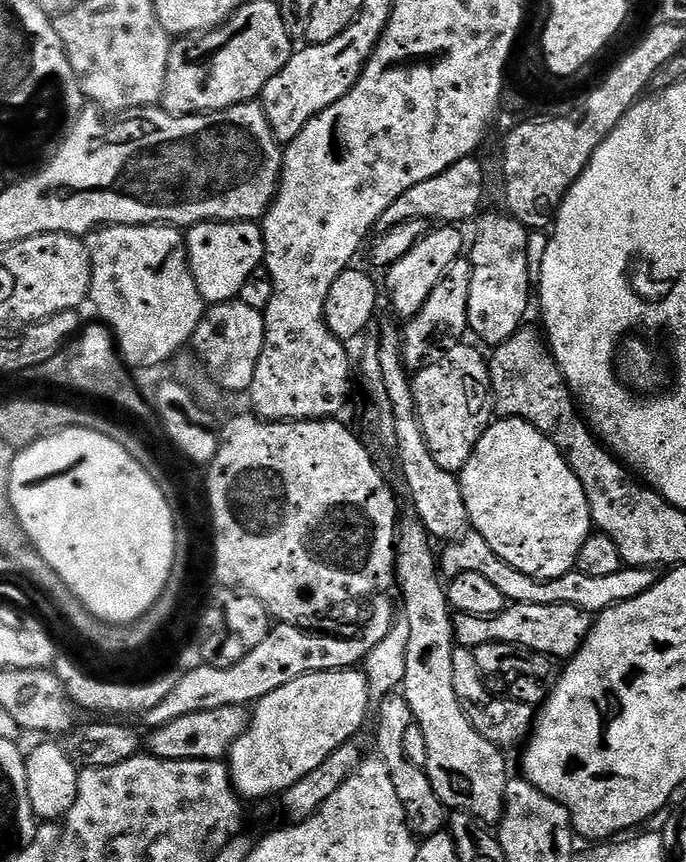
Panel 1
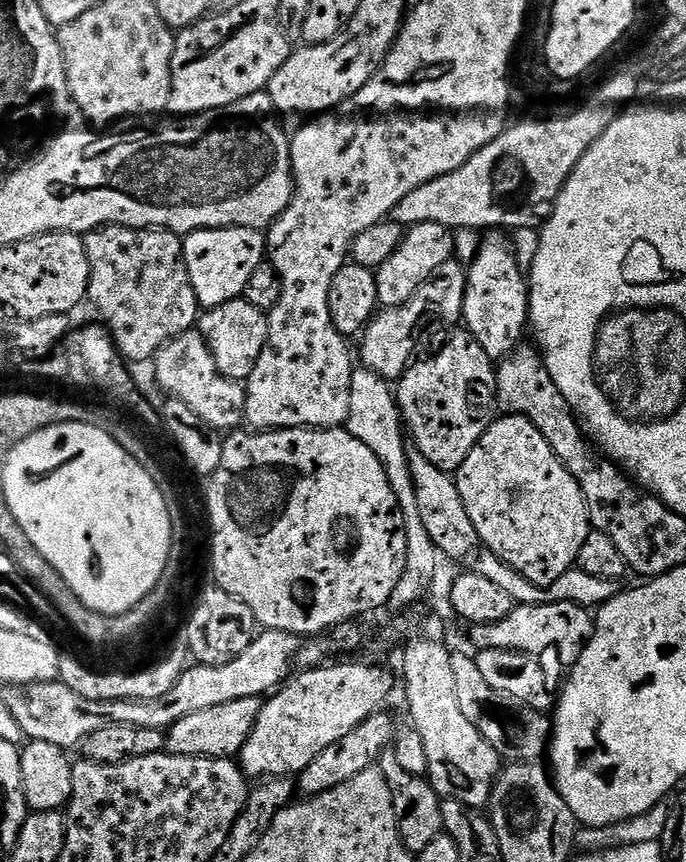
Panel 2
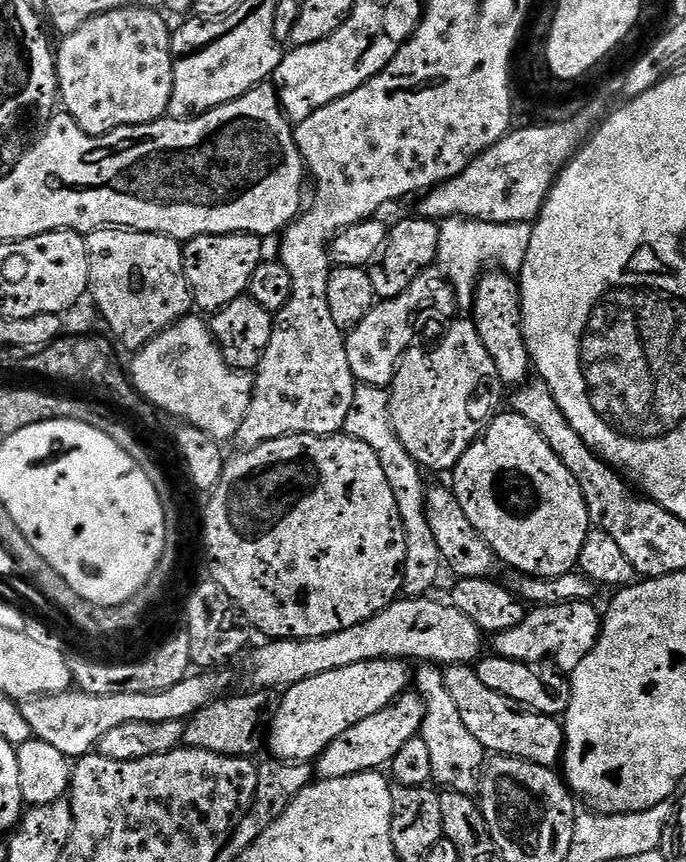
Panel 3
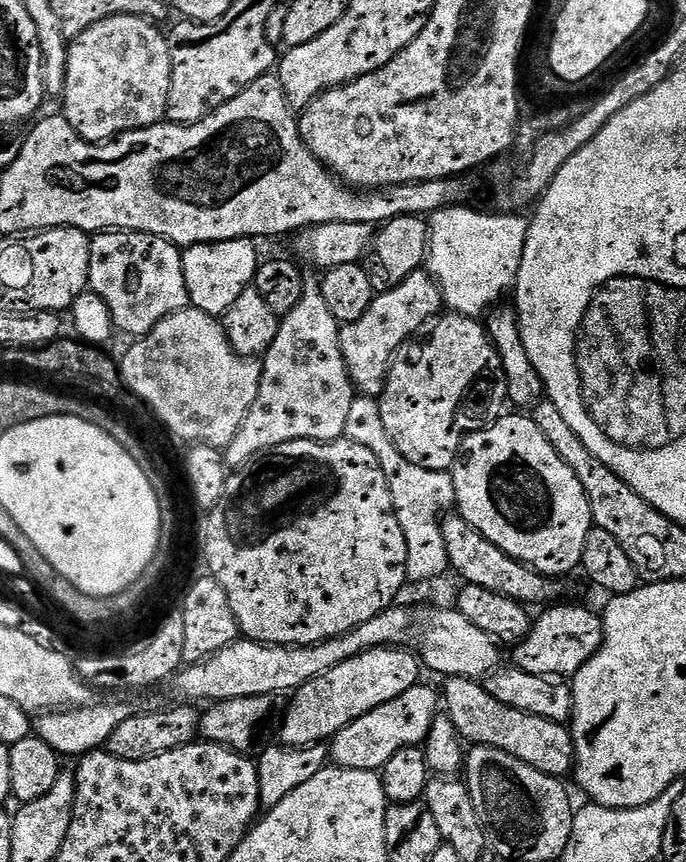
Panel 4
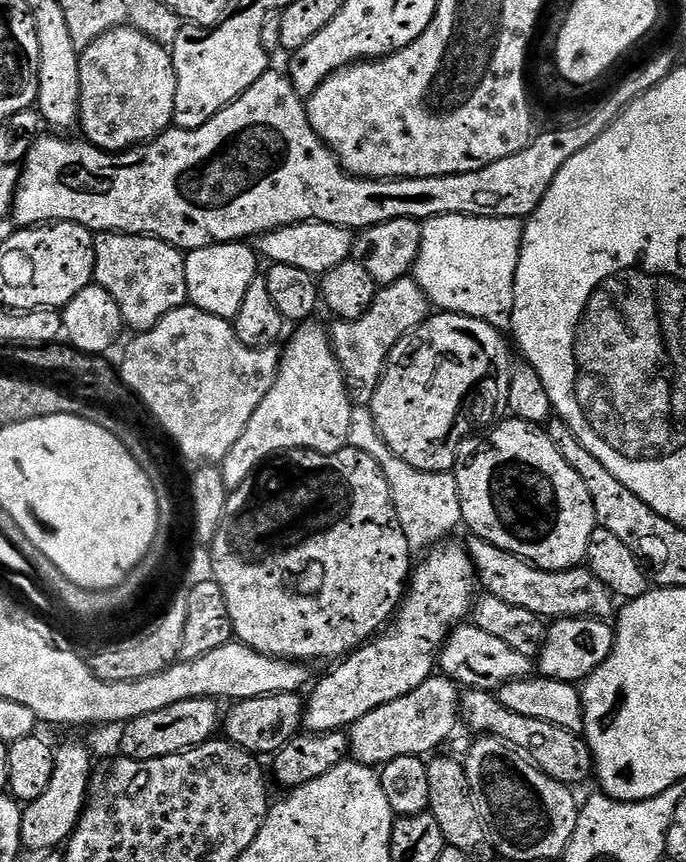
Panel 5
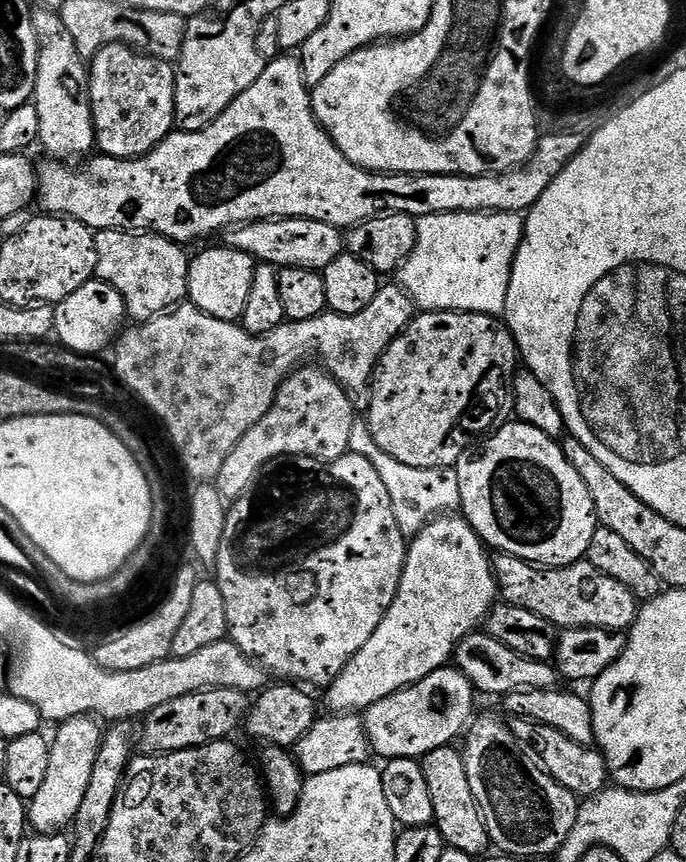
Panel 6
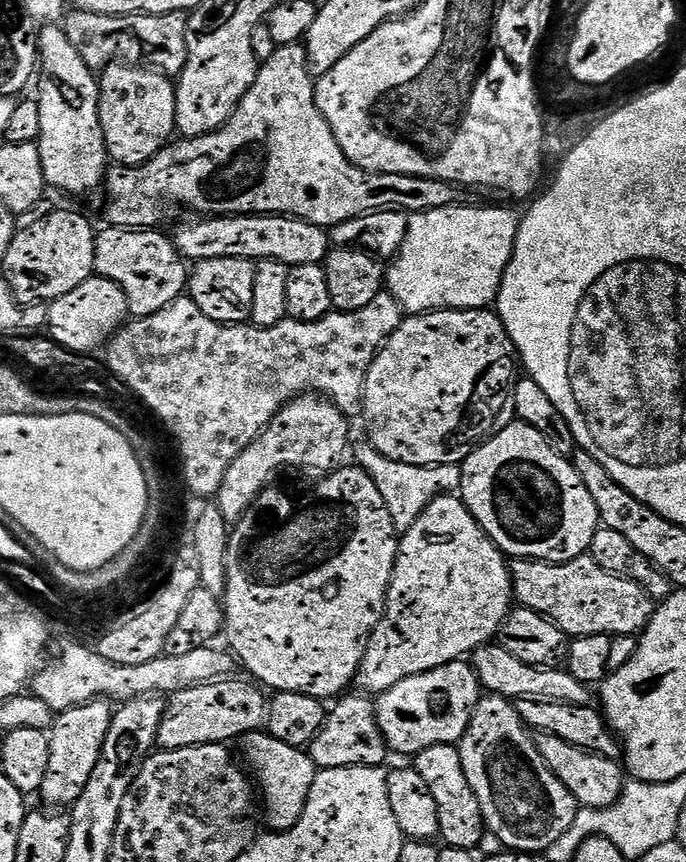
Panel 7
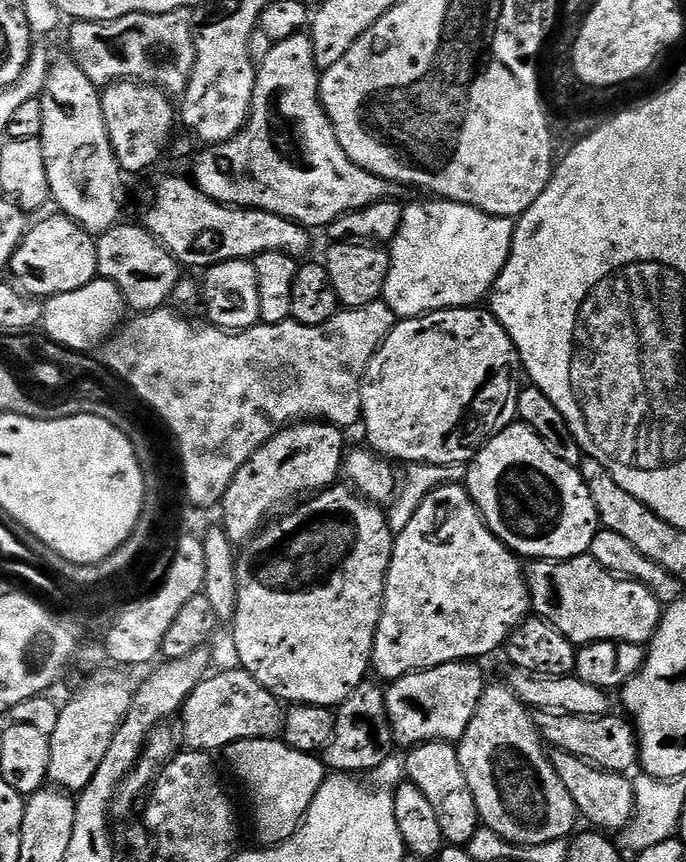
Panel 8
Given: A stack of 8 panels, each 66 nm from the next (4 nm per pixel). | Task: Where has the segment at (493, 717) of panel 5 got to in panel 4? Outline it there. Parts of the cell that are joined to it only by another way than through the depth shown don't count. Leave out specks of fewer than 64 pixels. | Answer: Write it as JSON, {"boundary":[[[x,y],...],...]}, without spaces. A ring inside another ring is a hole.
{"boundary":[[[450,676],[443,684],[442,704],[448,719],[454,722],[461,741],[472,746],[506,750],[506,754],[514,754],[514,758],[534,766],[534,770],[542,770],[557,778],[564,778],[567,772],[569,775],[575,769],[576,743],[568,724],[550,722],[546,718],[514,710],[514,706],[502,706],[498,698],[490,698],[483,683],[475,680]]]}

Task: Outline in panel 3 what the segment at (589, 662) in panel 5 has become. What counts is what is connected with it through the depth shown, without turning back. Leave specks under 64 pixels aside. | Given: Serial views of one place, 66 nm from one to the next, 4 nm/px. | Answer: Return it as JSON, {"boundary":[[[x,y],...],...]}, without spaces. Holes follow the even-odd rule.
{"boundary":[[[575,600],[565,604],[541,604],[525,611],[524,620],[505,632],[495,633],[490,640],[491,651],[502,658],[514,658],[514,662],[540,666],[547,656],[564,671],[570,674],[594,650],[600,636],[601,613],[596,613],[595,603]]]}

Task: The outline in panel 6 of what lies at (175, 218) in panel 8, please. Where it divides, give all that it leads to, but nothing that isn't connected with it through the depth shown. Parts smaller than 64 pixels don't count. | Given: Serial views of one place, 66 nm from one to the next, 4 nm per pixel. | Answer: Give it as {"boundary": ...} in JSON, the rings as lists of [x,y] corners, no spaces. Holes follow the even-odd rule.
{"boundary":[[[306,218],[256,220],[252,224],[227,229],[222,239],[227,247],[250,254],[261,264],[273,264],[278,269],[302,266],[318,273],[323,273],[324,268],[330,266],[330,262],[334,262],[334,258],[338,258],[346,248],[346,236],[341,229]]]}

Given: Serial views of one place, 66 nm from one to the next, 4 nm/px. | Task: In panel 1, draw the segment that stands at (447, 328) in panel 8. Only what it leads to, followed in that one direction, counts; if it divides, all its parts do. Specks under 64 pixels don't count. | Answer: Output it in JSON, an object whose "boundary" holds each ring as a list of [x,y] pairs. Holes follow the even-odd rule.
{"boundary":[[[464,342],[453,343],[456,345],[441,360],[425,363],[412,376],[416,413],[422,434],[426,434],[426,446],[430,446],[430,454],[434,454],[434,462],[442,470],[457,474],[470,462],[474,446],[478,446],[482,434],[494,420],[488,360],[479,347],[460,343]]]}

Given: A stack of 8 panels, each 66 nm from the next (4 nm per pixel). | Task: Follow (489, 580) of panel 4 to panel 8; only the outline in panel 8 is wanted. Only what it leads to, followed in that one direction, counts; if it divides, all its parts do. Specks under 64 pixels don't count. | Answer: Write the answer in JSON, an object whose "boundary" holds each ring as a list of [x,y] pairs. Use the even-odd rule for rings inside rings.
{"boundary":[[[590,554],[575,556],[569,560],[534,560],[527,565],[526,579],[530,608],[535,615],[550,622],[560,633],[577,646],[593,644],[599,640],[615,640],[626,644],[647,645],[660,624],[662,606],[656,595],[637,580],[626,580],[607,572]]]}

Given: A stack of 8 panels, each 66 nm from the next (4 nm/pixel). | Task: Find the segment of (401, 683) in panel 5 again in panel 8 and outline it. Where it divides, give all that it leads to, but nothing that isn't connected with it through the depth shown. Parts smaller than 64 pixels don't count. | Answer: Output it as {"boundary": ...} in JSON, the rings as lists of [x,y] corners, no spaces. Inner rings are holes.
{"boundary":[[[463,483],[444,484],[441,488],[434,489],[426,494],[425,500],[415,510],[413,518],[407,523],[406,528],[394,536],[392,542],[392,557],[386,574],[386,586],[384,587],[384,605],[378,622],[378,630],[374,638],[374,650],[372,651],[371,671],[381,676],[384,682],[391,682],[402,678],[411,672],[421,672],[427,668],[437,668],[443,664],[459,664],[461,662],[476,662],[479,656],[488,656],[505,647],[510,634],[522,621],[530,615],[530,597],[528,595],[528,582],[526,568],[521,557],[510,551],[501,540],[491,532],[486,525],[482,514],[476,509],[476,503],[470,498],[467,487]]]}

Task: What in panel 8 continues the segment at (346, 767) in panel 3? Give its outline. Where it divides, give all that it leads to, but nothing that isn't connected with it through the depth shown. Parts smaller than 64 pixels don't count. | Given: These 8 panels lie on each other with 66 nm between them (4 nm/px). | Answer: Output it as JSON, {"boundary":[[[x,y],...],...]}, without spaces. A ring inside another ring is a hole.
{"boundary":[[[476,662],[459,664],[443,664],[437,668],[427,668],[421,672],[411,672],[402,678],[391,681],[386,692],[386,710],[390,714],[390,726],[397,745],[429,744],[431,740],[459,742],[466,734],[466,726],[470,726],[470,718],[478,710],[478,702],[486,687],[484,672]]]}

